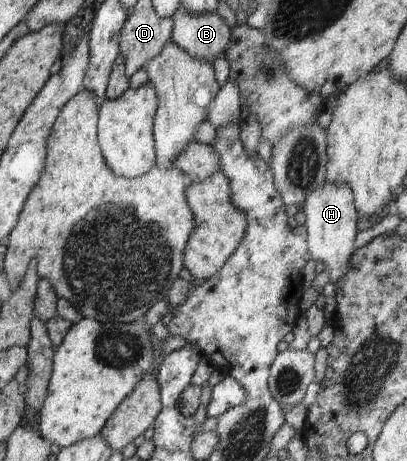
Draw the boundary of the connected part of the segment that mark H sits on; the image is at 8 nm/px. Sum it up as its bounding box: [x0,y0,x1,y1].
[302,183,360,282]

